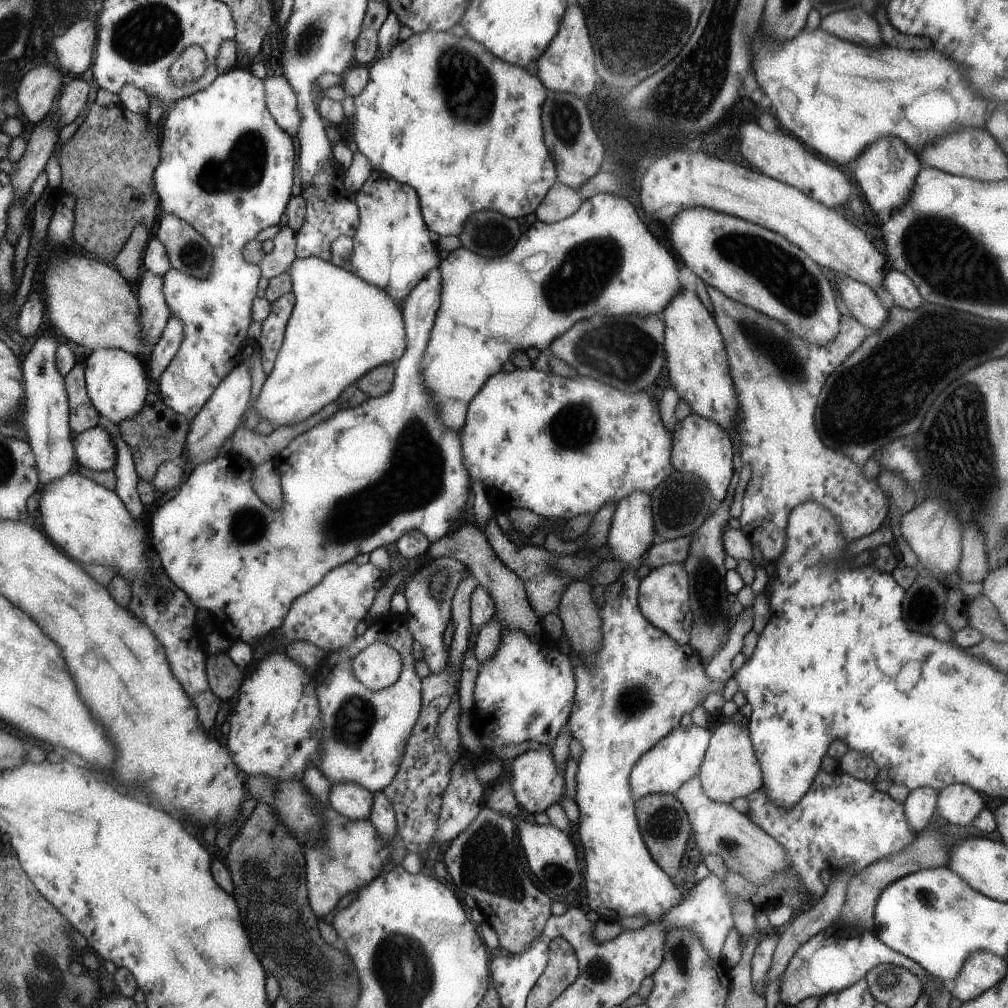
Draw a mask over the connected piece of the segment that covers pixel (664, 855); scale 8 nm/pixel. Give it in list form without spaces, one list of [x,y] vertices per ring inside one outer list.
[[[652,793],[638,799],[637,817],[641,821],[641,833],[645,837],[645,843],[649,845],[653,859],[670,876],[674,876],[680,868],[682,854],[686,850],[688,836],[692,834],[689,813],[677,797],[666,793]]]

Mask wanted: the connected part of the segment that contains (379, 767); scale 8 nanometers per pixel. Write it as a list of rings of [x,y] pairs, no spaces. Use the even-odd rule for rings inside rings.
[[[388,615],[367,629],[349,644],[340,648],[325,667],[317,687],[323,717],[322,764],[318,764],[332,784],[354,782],[371,793],[383,791],[394,776],[404,756],[404,746],[422,710],[420,678],[414,670],[410,654],[413,633],[405,617]],[[374,642],[389,645],[401,654],[402,672],[392,686],[382,690],[366,688],[350,668],[352,658]]]

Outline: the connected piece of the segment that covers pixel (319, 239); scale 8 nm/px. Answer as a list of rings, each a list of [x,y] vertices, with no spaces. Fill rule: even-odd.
[[[330,156],[324,162],[323,170],[316,174],[308,186],[304,182],[298,186],[299,192],[306,200],[305,220],[300,230],[296,231],[297,258],[316,257],[330,261],[332,256],[332,242],[339,236],[353,236],[360,224],[359,208],[356,202],[357,193],[348,192],[344,186],[344,172],[337,161]]]

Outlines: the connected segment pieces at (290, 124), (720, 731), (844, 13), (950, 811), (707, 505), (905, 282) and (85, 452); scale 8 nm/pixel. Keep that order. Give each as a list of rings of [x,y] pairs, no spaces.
[[[283,74],[268,76],[264,80],[270,114],[284,132],[296,137],[302,122],[301,112],[296,112],[296,90]]]
[[[721,724],[711,735],[698,772],[706,796],[718,804],[730,805],[736,798],[753,795],[764,783],[764,773],[747,724]]]
[[[860,8],[840,10],[840,12],[823,16],[819,29],[822,32],[830,32],[842,40],[850,40],[854,44],[878,46],[882,42],[876,20]]]
[[[954,783],[938,791],[936,817],[956,826],[970,826],[984,810],[984,800],[970,785]]]
[[[676,470],[668,480],[664,480],[654,492],[654,526],[657,538],[662,541],[677,539],[693,532],[710,516],[710,508],[716,508],[718,502],[714,502],[710,490],[706,488],[706,482],[698,478],[696,474],[680,472]]]
[[[890,269],[886,276],[886,294],[885,301],[890,306],[900,306],[909,310],[916,310],[924,302],[920,290],[916,284],[905,272]]]
[[[97,426],[76,436],[80,464],[94,470],[114,470],[118,466],[121,449],[113,433]]]

